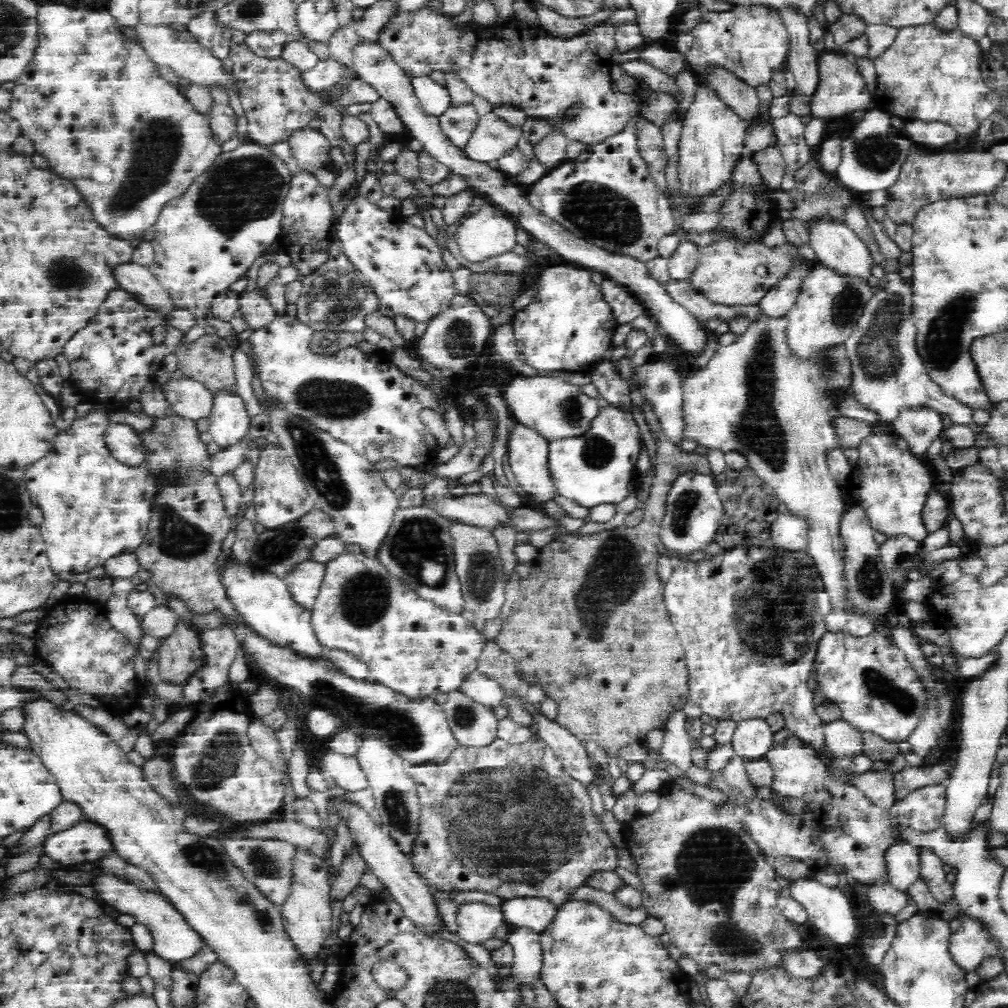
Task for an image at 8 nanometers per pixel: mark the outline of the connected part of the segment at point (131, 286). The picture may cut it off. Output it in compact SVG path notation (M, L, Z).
M134 262L120 264L112 268L112 277L119 288L132 294L141 304L164 313L167 320L168 311L176 309L170 303L168 293L156 283L156 279L152 277L148 268Z

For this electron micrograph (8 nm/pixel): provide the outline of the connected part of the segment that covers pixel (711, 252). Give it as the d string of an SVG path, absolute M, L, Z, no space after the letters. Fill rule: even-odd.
M717 240L708 246L699 247L699 262L694 270L694 273L689 276L690 287L706 298L706 300L713 304L720 304L723 306L750 306L758 305L762 296L774 287L774 284L784 278L784 274L794 266L794 254L798 249L789 243L784 242L773 248L769 248L762 242L752 242L752 244L738 244L731 240ZM760 266L766 270L764 276L760 276Z

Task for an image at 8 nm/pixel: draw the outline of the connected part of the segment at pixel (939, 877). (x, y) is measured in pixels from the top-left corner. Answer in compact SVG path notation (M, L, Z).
M917 847L917 853L920 861L920 879L926 883L926 888L934 898L943 903L953 894L953 886L946 881L947 874L944 874L942 869L944 861L930 847Z

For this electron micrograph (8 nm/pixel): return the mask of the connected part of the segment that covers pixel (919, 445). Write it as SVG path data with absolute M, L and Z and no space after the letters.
M928 406L900 408L898 416L887 428L910 445L910 452L924 460L928 447L942 432L942 416Z

